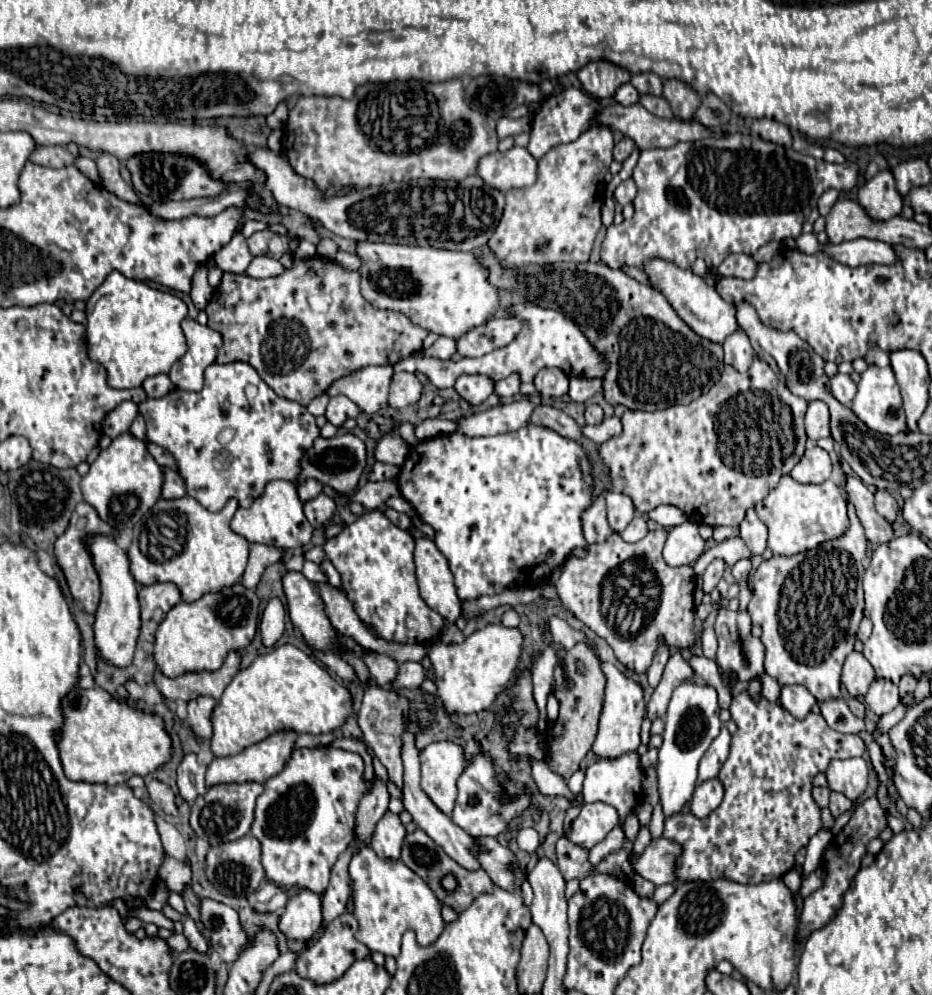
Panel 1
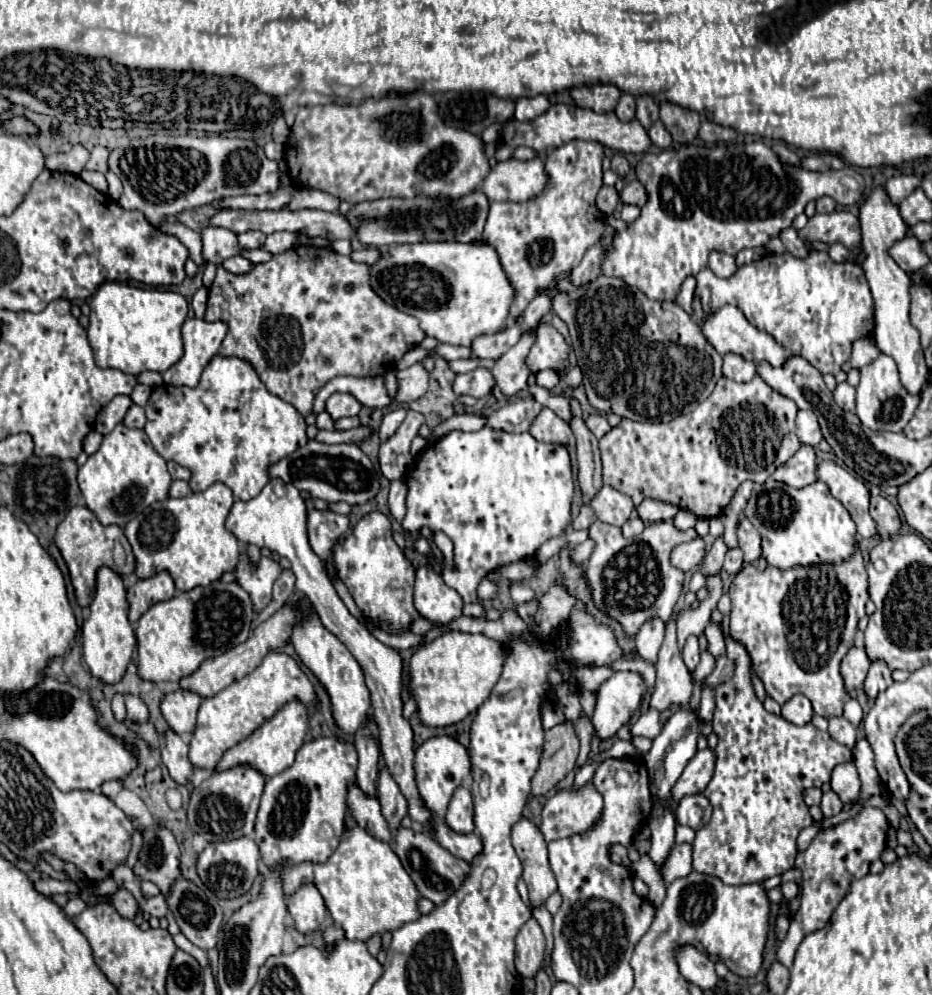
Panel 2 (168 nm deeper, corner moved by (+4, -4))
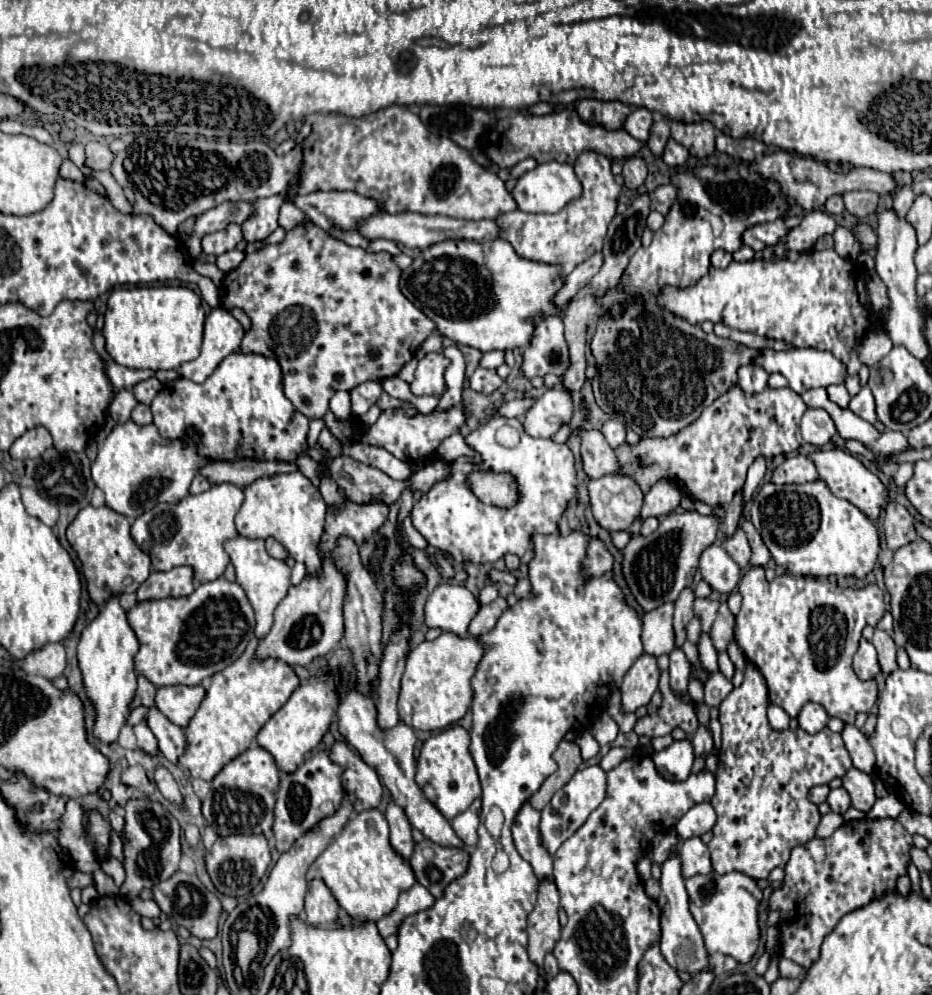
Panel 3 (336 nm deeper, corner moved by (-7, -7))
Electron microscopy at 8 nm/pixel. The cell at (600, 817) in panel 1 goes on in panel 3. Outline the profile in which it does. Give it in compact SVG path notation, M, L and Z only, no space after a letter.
M588 766L584 770L578 770L572 776L572 780L554 794L552 802L542 810L542 820L540 820L542 844L550 854L554 854L560 848L560 844L564 844L564 840L568 840L568 836L572 836L576 828L580 828L580 824L584 824L584 820L588 820L588 816L604 802L606 786L608 782L604 770L600 766Z

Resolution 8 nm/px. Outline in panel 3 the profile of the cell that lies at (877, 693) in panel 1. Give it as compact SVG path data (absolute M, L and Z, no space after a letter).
M874 630L872 644L878 650L878 662L880 662L882 674L896 672L898 670L898 662L896 662L896 644L894 644L894 640L886 632Z

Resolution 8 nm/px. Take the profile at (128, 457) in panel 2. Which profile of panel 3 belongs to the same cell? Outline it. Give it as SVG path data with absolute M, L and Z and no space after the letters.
M128 420L126 424L118 424L98 450L92 462L92 480L106 494L108 508L136 520L136 516L142 516L160 502L178 504L188 496L188 486L204 462L206 460L196 454L194 444L164 440L154 424L138 426Z

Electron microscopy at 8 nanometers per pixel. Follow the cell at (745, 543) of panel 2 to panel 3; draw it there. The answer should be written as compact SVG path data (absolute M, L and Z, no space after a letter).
M746 520L744 528L742 528L748 536L748 542L750 542L750 548L752 548L752 558L750 558L750 564L752 566L766 566L768 560L770 560L770 552L766 548L766 544L762 542L762 536L760 532L756 532L754 524L750 520Z

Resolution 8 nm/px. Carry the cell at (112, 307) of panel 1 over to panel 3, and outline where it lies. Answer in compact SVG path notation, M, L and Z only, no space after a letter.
M150 286L150 288L116 288L108 298L108 310L104 314L104 338L106 352L112 360L126 368L152 368L152 370L176 370L180 364L194 360L200 354L204 316L202 300L196 292L184 286Z

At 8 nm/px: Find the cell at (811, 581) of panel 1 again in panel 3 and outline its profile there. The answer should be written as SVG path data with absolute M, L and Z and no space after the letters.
M752 566L742 576L738 592L742 594L744 602L736 616L734 638L744 656L764 674L772 704L784 708L790 718L796 718L806 702L816 702L826 708L828 716L840 718L846 724L854 724L854 716L858 712L870 712L870 708L876 704L876 682L858 680L852 670L852 656L858 650L864 626L876 626L886 612L884 592L876 584L868 584L864 588L838 588L828 580L792 574L780 574L768 582L764 568Z

